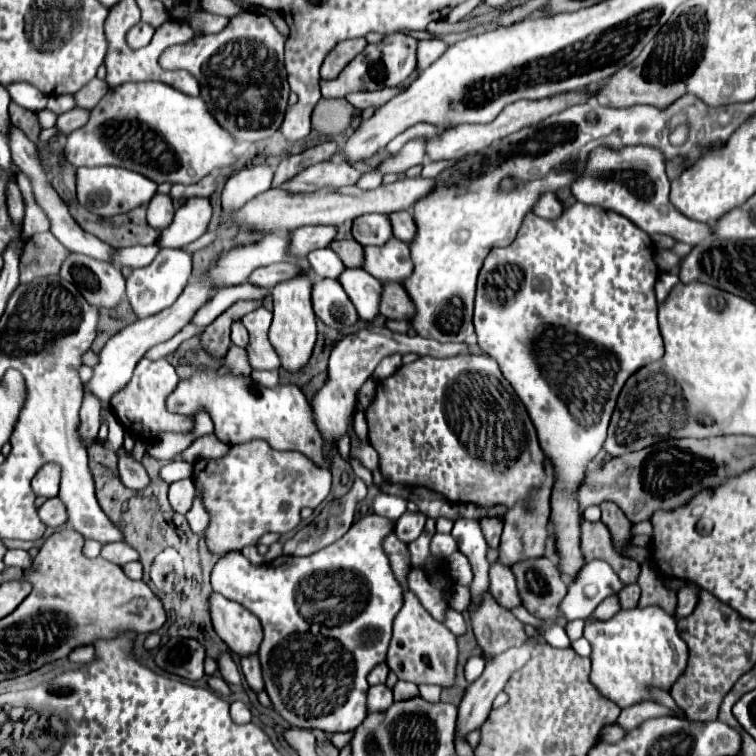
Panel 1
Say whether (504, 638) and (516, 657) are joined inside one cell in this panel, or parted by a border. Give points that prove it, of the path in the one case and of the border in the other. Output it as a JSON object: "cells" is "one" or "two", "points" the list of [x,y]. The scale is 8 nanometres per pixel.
{"cells":"two","points":[[486,659],[502,654],[512,647],[521,647],[530,638]]}

